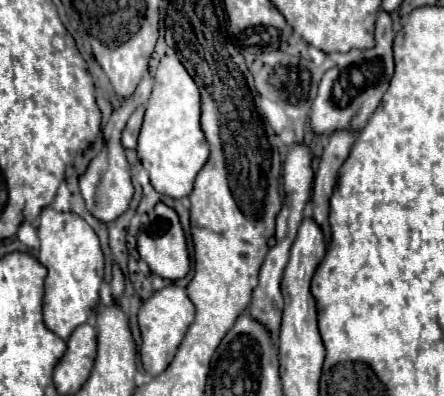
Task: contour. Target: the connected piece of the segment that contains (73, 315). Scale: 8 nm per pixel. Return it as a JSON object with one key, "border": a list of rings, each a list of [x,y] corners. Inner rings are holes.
{"border":[[[44,208],[38,218],[38,262],[48,270],[44,282],[44,324],[68,340],[68,334],[88,320],[98,306],[98,290],[104,278],[104,254],[94,230],[78,214]]]}

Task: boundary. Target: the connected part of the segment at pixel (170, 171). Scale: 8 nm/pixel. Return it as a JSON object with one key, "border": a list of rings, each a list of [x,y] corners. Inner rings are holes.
{"border":[[[164,56],[158,64],[138,138],[138,158],[148,162],[152,186],[170,198],[182,198],[192,192],[194,178],[208,158],[208,144],[200,128],[200,92],[176,56]]]}

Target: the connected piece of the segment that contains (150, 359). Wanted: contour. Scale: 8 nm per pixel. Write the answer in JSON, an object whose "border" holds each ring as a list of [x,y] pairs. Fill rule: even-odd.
{"border":[[[174,284],[154,292],[154,296],[150,296],[148,302],[140,308],[138,312],[138,326],[142,332],[140,358],[142,358],[144,370],[150,376],[162,374],[168,368],[168,362],[172,362],[172,358],[176,356],[176,350],[184,340],[184,334],[188,332],[192,320],[194,320],[194,304],[190,302],[186,290]]]}

